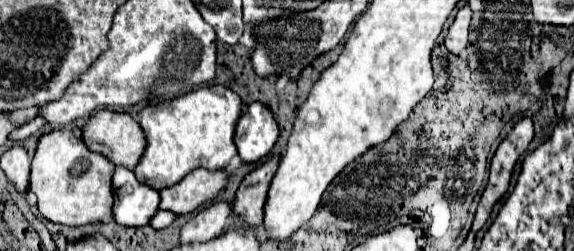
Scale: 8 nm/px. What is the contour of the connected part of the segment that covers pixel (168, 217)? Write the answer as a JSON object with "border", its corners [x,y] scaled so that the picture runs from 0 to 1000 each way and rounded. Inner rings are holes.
{"border":[[[277,837],[277,845],[263,869],[260,900],[263,900],[263,908],[270,908],[270,916],[280,916],[280,908],[291,908],[301,876],[305,876],[305,853],[287,845],[287,837]]]}

